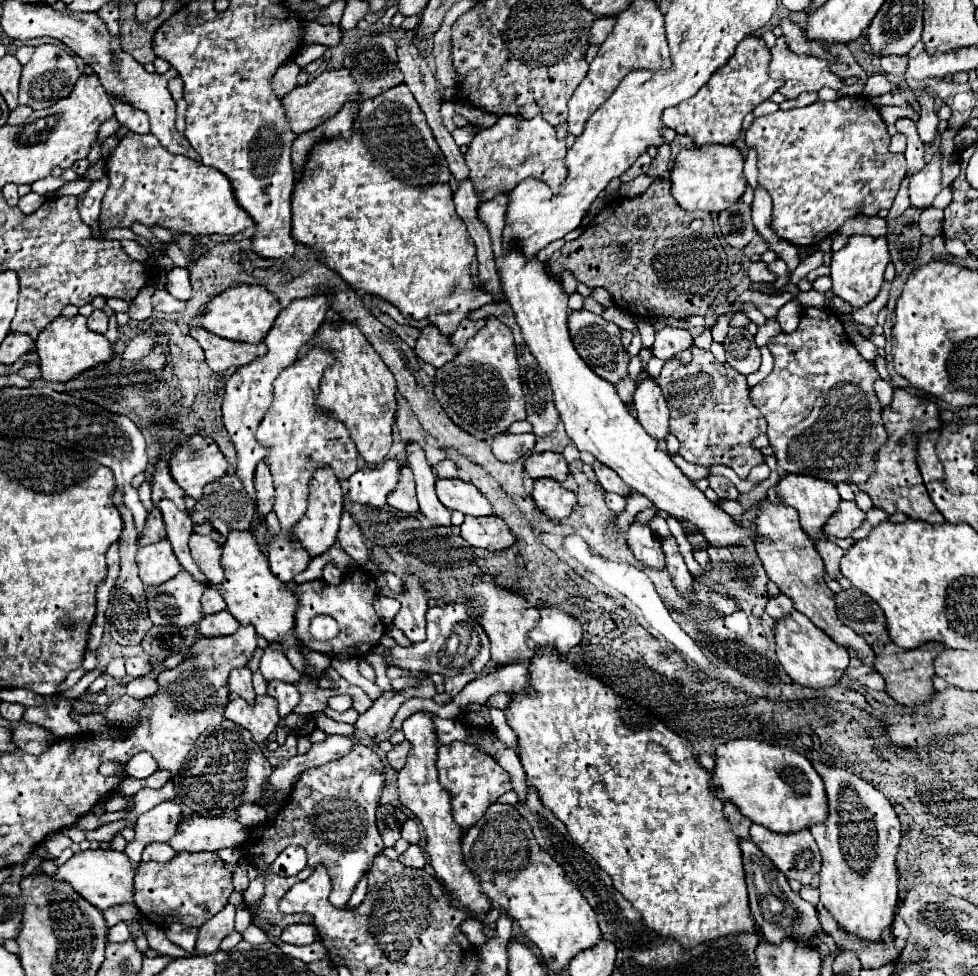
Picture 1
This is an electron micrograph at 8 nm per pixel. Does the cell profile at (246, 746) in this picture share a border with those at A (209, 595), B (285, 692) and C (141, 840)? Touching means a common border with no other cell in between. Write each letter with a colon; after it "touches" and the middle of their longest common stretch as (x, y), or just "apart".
A: apart
B: apart
C: touches (180, 803)

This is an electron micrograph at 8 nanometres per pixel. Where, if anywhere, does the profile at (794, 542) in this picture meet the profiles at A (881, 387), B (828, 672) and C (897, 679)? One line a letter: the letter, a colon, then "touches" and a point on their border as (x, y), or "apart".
A: apart
B: touches (821, 629)
C: touches (853, 630)

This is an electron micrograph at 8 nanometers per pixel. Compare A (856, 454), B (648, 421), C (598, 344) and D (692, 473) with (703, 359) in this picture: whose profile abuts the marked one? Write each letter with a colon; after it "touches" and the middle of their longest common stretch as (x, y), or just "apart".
A: touches (758, 409)
B: touches (665, 400)
C: apart
D: touches (690, 462)

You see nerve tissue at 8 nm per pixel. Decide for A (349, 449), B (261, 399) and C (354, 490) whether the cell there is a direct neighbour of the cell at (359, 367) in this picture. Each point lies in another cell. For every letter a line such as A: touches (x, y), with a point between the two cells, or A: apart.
A: touches (319, 393)
B: touches (316, 332)
C: touches (375, 465)

